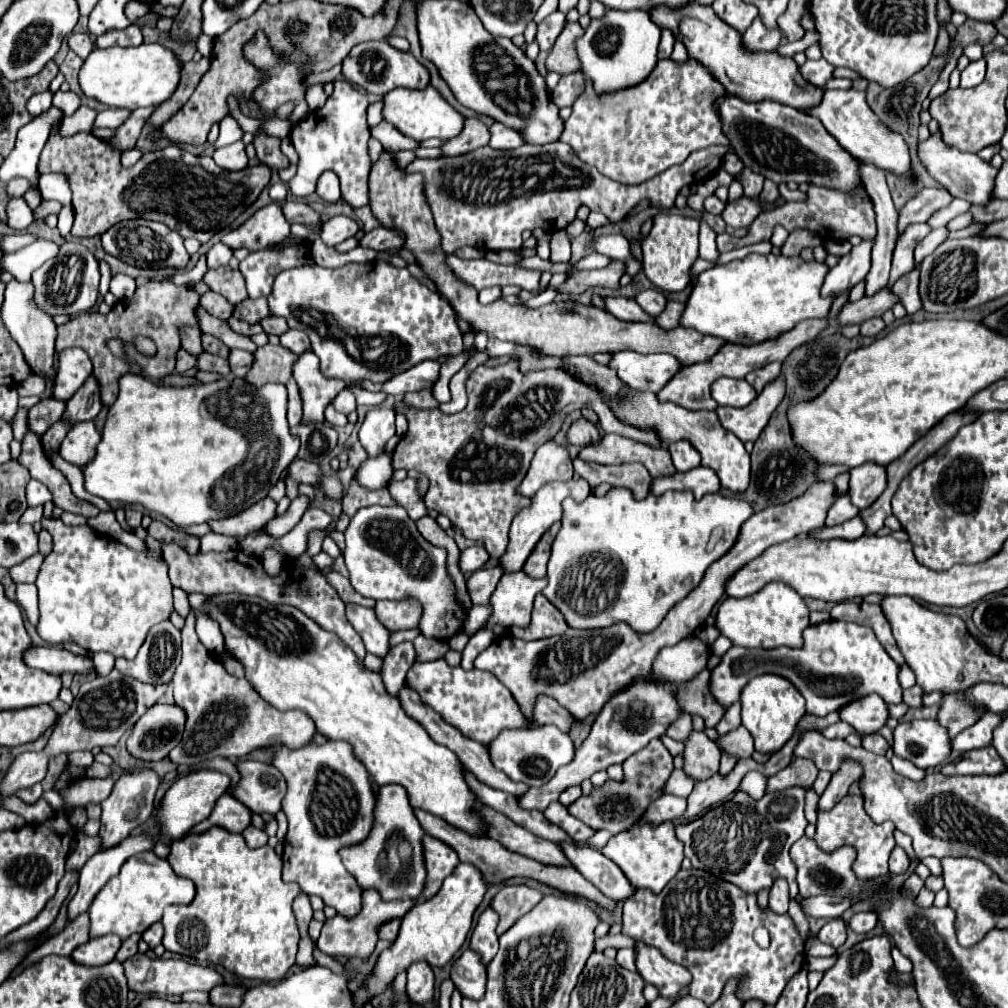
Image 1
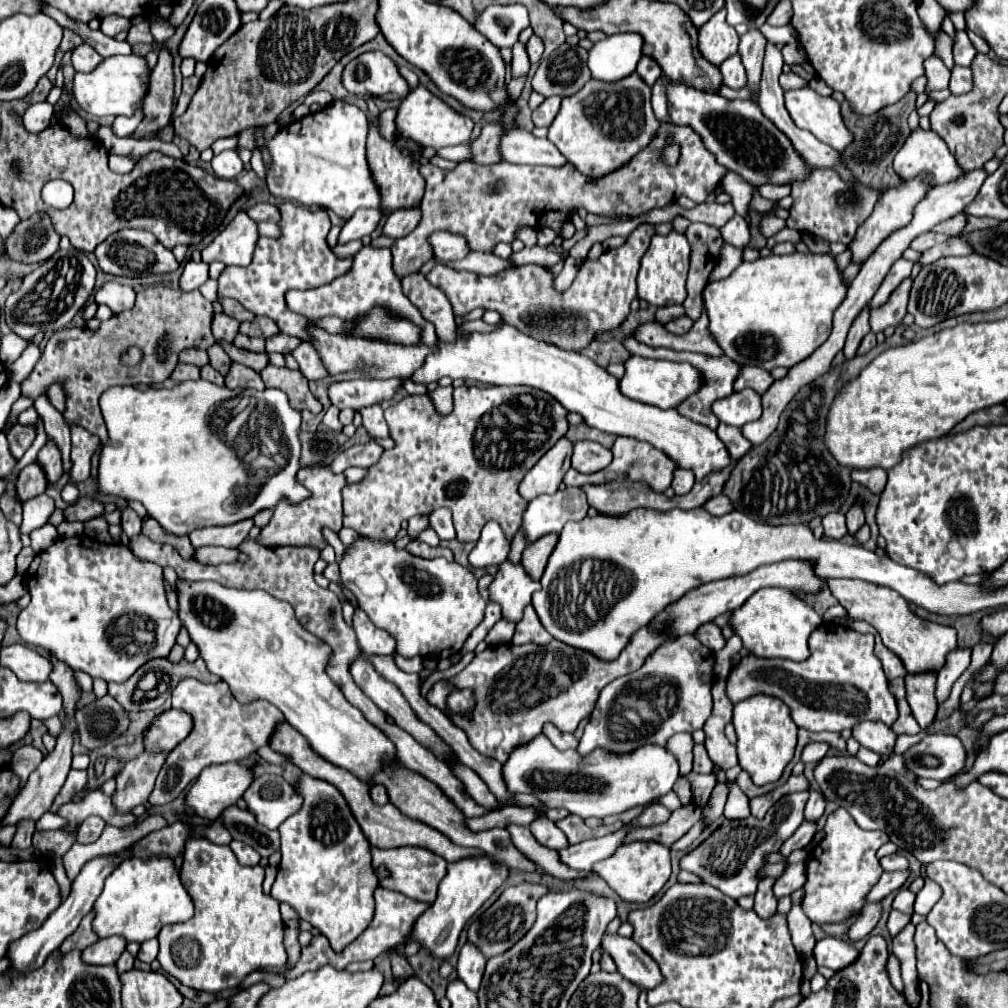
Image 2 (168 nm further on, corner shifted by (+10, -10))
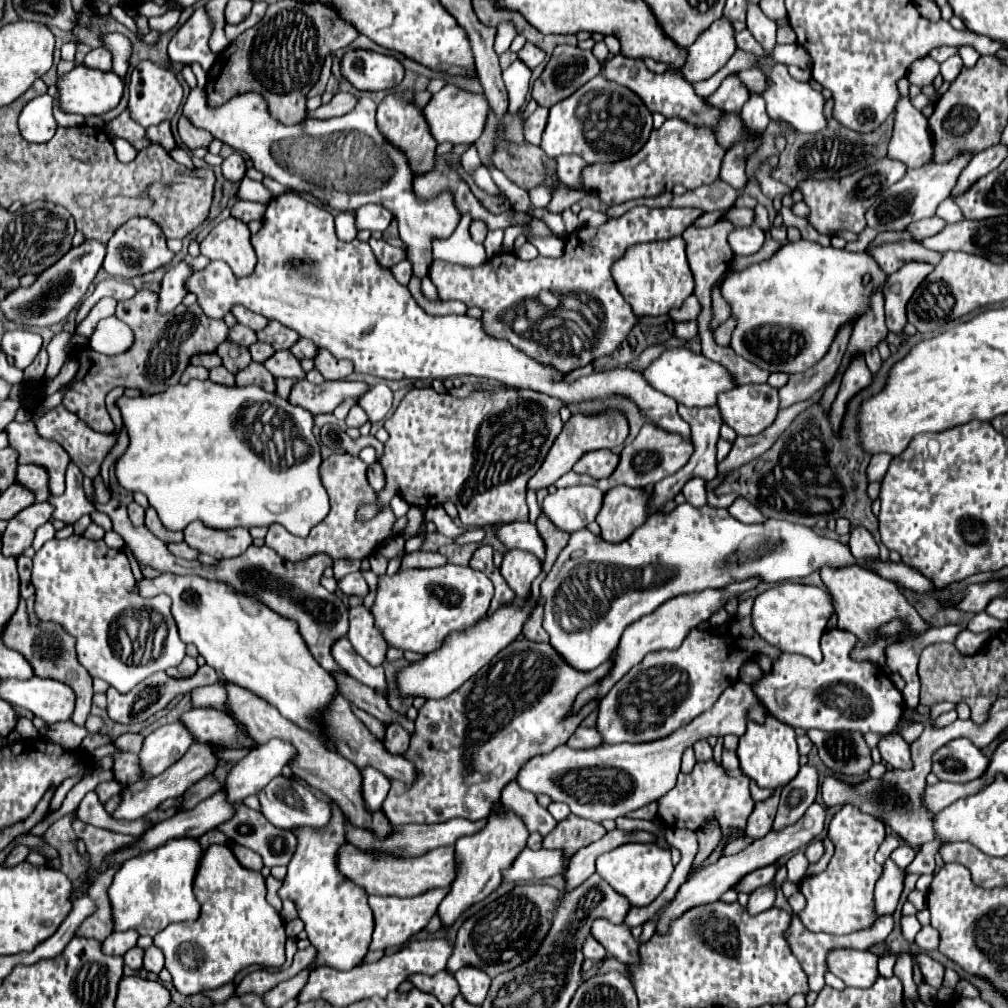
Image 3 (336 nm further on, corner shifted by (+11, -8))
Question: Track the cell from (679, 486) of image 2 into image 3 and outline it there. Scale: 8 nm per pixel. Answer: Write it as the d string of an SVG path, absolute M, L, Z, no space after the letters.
M690 478L690 482L686 482L686 486L682 488L682 494L686 498L686 502L690 502L692 506L704 506L706 504L706 488L704 488L704 480L702 478Z

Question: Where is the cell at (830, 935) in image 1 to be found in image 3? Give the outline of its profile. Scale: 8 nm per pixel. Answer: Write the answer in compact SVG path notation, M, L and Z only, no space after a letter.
M830 950L828 970L846 986L868 988L878 976L878 958L868 950Z

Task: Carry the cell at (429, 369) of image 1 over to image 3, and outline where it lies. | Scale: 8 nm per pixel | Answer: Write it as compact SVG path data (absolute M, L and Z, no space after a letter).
M308 380L298 382L290 392L290 402L306 408L312 414L326 414L332 412L338 404L352 398L358 400L362 394L366 394L370 386L366 382L322 382L322 384L310 384Z

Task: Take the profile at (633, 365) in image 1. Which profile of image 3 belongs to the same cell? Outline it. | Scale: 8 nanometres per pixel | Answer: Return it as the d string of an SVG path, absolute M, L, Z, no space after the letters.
M670 348L660 354L648 368L642 370L642 376L650 386L662 390L662 394L674 398L678 404L684 406L710 406L716 404L716 396L734 388L734 380L730 378L728 370L718 362L708 360L704 354L692 354L686 348Z

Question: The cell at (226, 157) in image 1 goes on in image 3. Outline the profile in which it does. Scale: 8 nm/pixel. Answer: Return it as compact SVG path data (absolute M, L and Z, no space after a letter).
M234 152L230 154L228 158L224 158L222 162L222 174L226 180L232 180L232 182L238 182L244 178L244 170L246 170L246 164L244 164L244 158L242 154Z

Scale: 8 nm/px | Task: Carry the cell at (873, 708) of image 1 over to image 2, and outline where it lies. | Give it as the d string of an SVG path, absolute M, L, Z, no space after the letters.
M867 722L867 724L857 724L853 728L853 736L859 740L861 746L881 754L883 758L893 756L893 748L897 742L897 734L887 728L885 724L877 724L877 722Z

